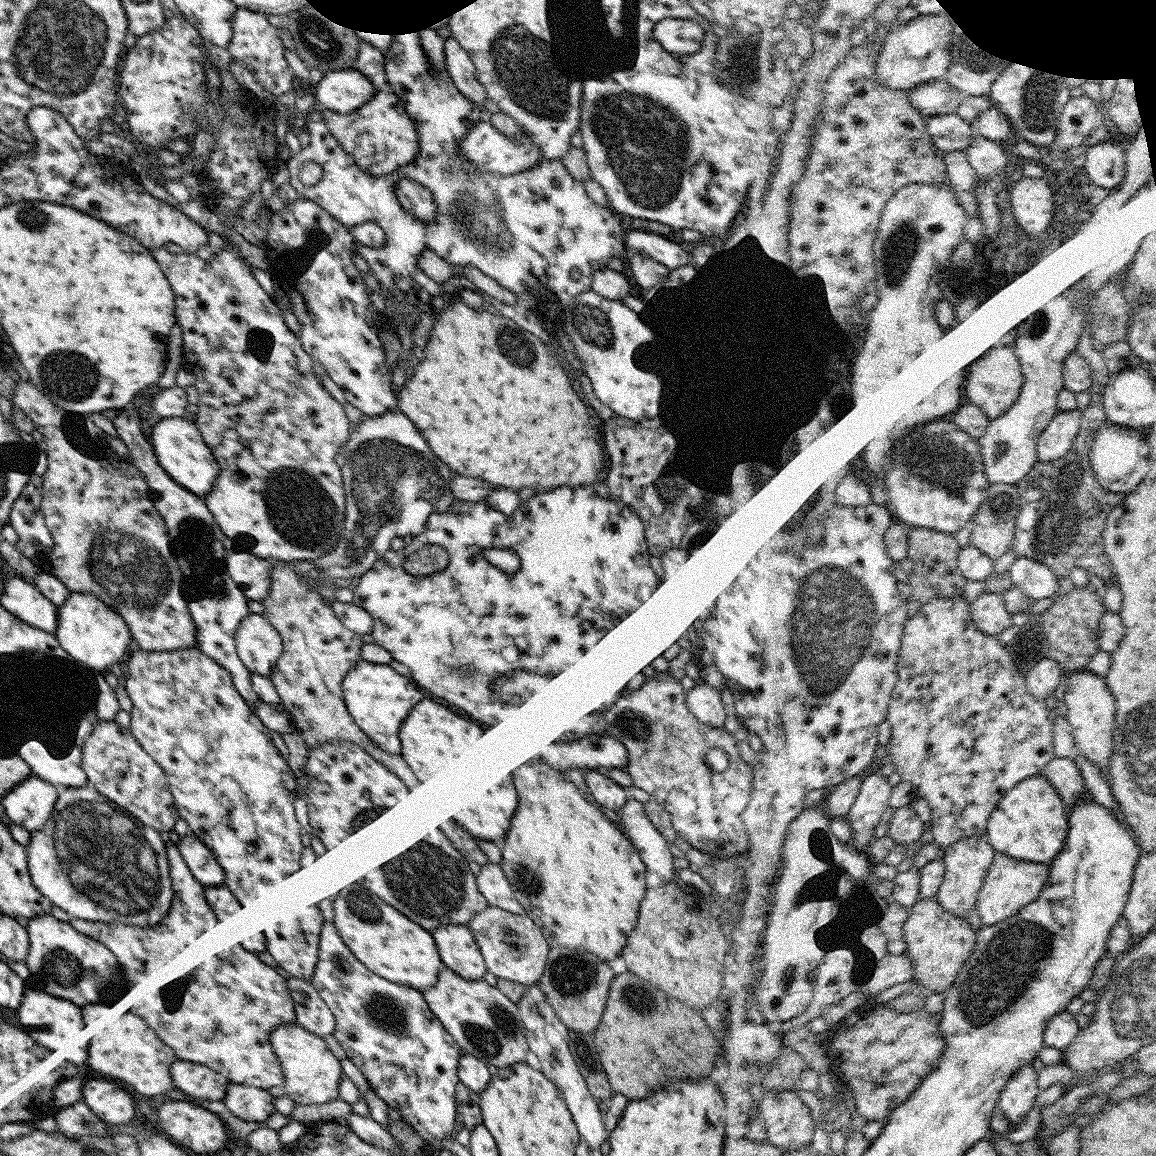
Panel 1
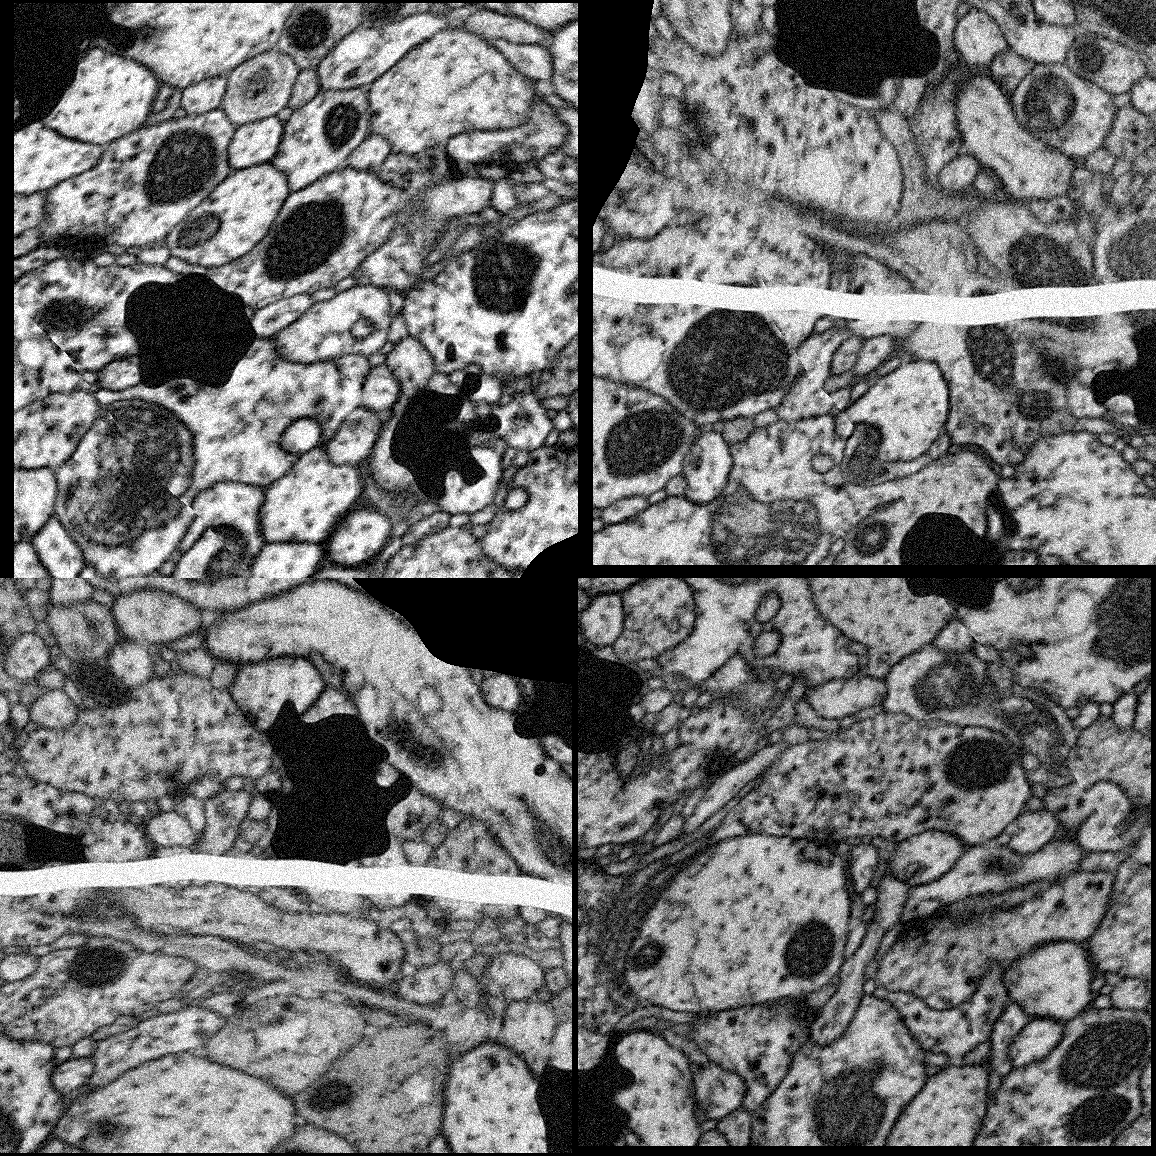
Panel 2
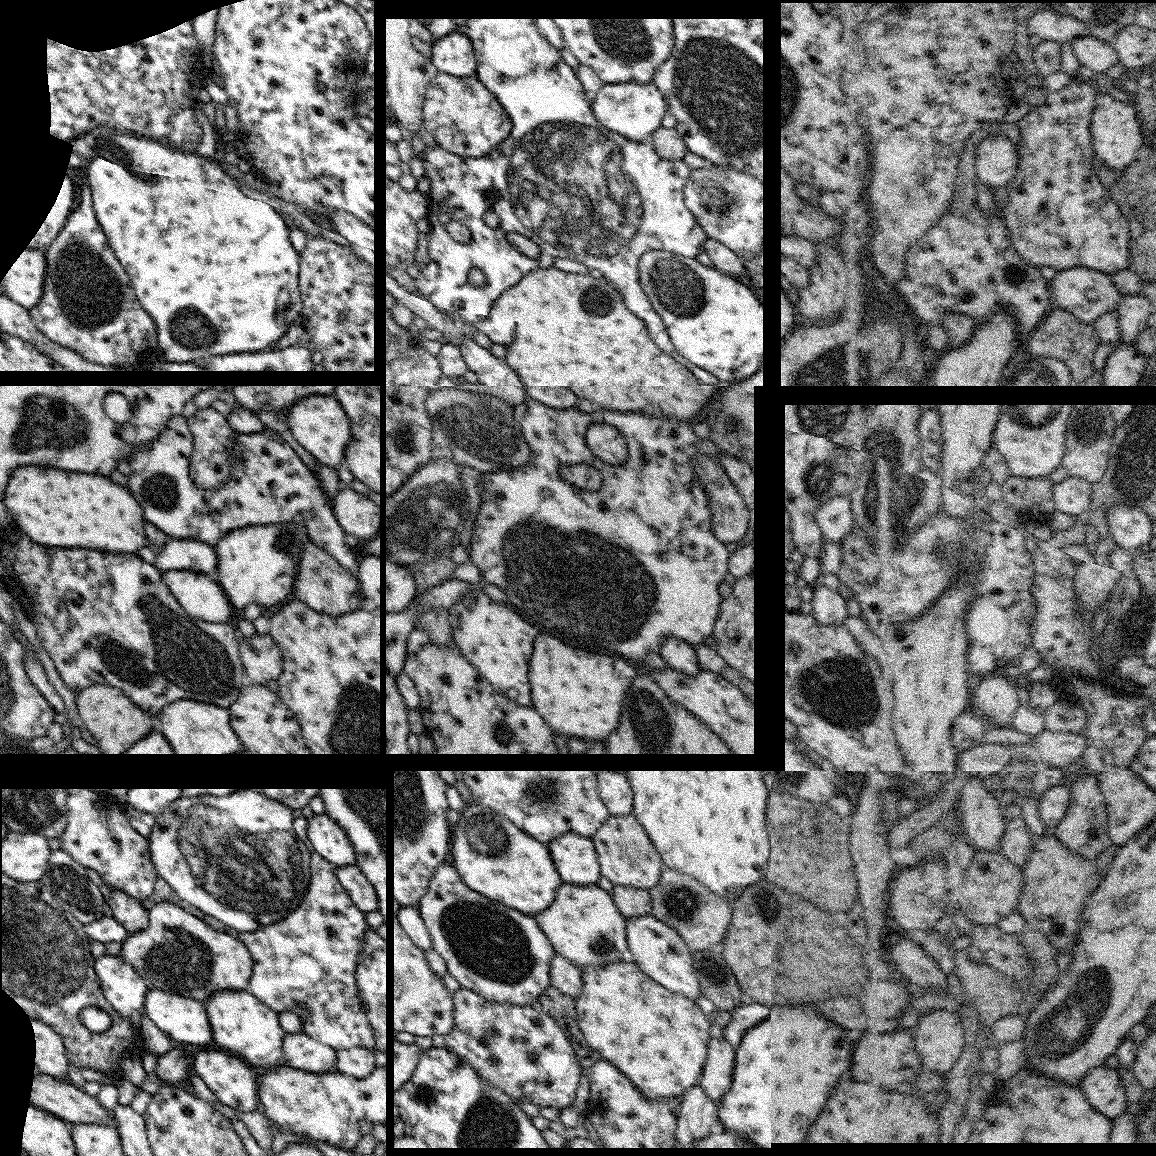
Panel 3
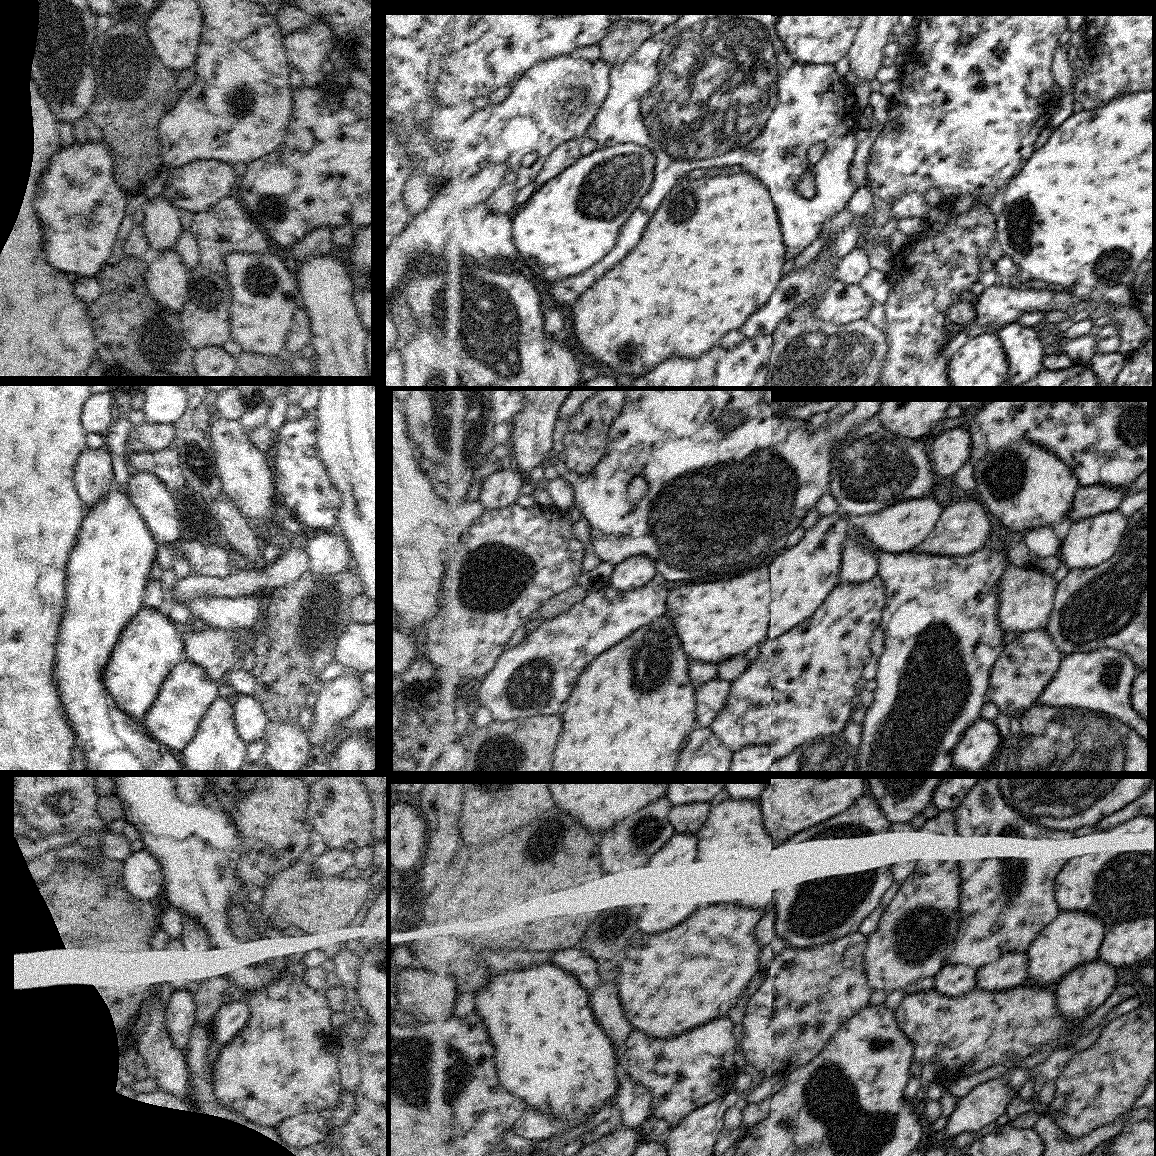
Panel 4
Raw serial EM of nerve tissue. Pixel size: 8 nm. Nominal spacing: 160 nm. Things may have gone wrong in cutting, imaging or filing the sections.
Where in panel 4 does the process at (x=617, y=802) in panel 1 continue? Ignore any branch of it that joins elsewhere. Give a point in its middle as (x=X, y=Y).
(x=636, y=572)

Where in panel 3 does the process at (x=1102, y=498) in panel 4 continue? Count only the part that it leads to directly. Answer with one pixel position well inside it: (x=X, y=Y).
(x=194, y=556)

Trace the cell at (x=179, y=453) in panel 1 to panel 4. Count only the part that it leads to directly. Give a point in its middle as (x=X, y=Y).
(x=978, y=367)

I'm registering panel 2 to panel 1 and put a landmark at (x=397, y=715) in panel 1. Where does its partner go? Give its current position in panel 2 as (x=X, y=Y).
(x=50, y=140)

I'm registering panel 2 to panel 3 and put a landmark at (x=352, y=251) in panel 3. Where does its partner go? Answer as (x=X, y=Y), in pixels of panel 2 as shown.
(x=784, y=774)

